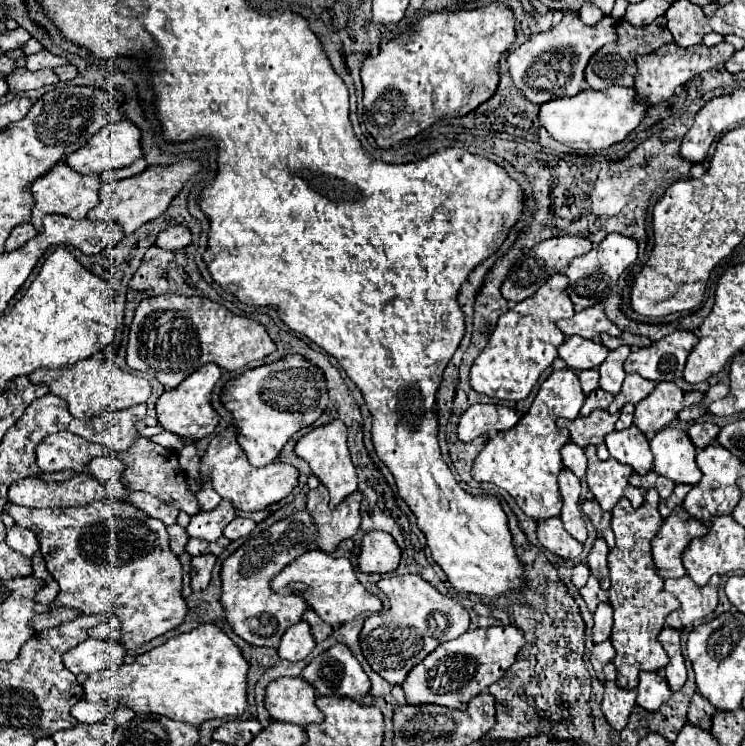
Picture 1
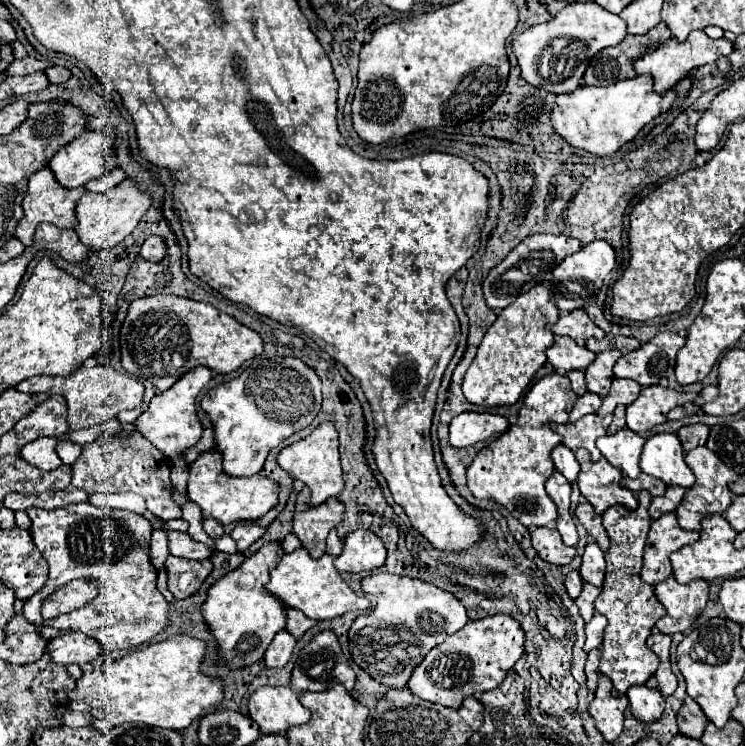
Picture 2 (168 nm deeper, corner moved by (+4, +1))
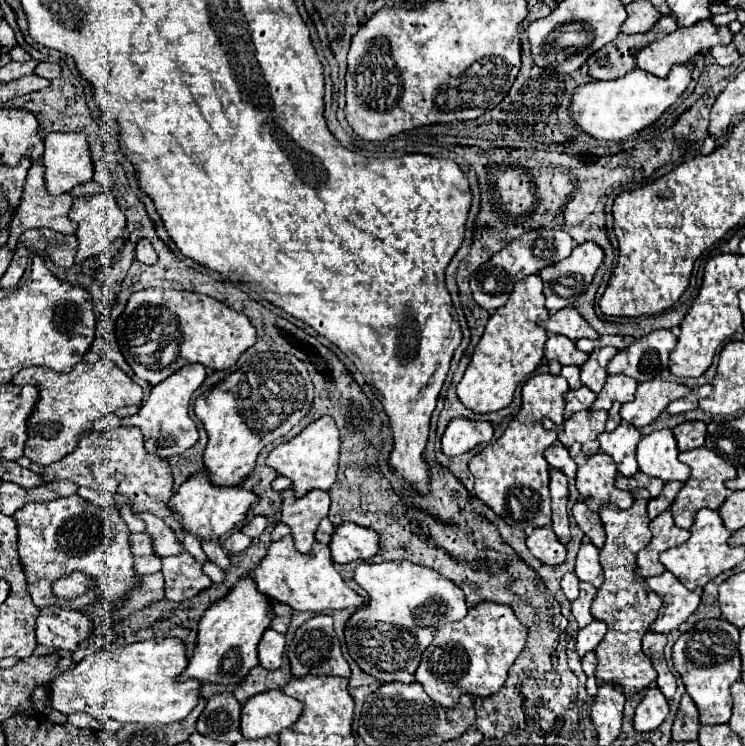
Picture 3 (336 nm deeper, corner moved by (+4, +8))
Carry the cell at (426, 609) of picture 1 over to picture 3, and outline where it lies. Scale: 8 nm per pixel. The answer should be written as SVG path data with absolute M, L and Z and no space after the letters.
M411 561L361 563L353 579L367 591L369 603L347 619L345 643L349 655L367 675L383 683L413 683L415 669L435 631L467 615L463 591L435 569Z

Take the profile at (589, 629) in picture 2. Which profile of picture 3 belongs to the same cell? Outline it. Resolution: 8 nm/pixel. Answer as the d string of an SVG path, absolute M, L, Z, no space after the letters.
M597 619L591 625L583 627L577 633L577 653L583 657L585 653L593 651L601 643L601 639L605 637L605 629L607 629L607 625L603 621L597 621Z

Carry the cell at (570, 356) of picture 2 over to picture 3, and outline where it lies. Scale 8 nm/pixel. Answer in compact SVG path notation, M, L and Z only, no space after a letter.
M551 335L545 343L545 359L559 361L561 365L577 365L581 367L587 361L587 353L577 351L575 343L563 335Z

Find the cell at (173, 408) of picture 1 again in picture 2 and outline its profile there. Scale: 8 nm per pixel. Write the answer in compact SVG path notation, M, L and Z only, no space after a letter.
M203 366L193 368L181 380L177 380L167 392L155 394L149 402L149 408L135 420L137 430L147 440L151 440L167 458L175 458L175 456L183 454L187 448L195 446L197 440L201 438L203 426L201 426L197 410L195 410L195 400L197 400L197 394L201 392L201 388L209 380L211 380L211 370L207 370Z

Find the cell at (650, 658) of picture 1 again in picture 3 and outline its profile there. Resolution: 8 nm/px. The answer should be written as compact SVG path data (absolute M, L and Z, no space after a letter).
M641 489L635 495L633 505L625 511L611 503L601 505L599 509L599 517L607 533L605 547L601 549L601 567L603 567L605 581L593 599L591 615L607 625L607 635L595 649L595 655L597 655L595 677L603 683L617 685L627 695L645 691L649 683L655 681L657 677L649 657L641 651L641 639L647 633L649 625L657 619L661 601L653 591L647 591L645 579L635 575L637 553L645 549L647 543L651 541L647 501L649 501L649 493Z

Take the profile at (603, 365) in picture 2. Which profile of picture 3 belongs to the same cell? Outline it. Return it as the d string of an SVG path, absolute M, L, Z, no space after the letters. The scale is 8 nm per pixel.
M615 347L595 349L589 355L587 363L581 367L581 383L589 387L593 393L599 393L603 389L605 379L607 379L607 363L615 353L617 353Z

